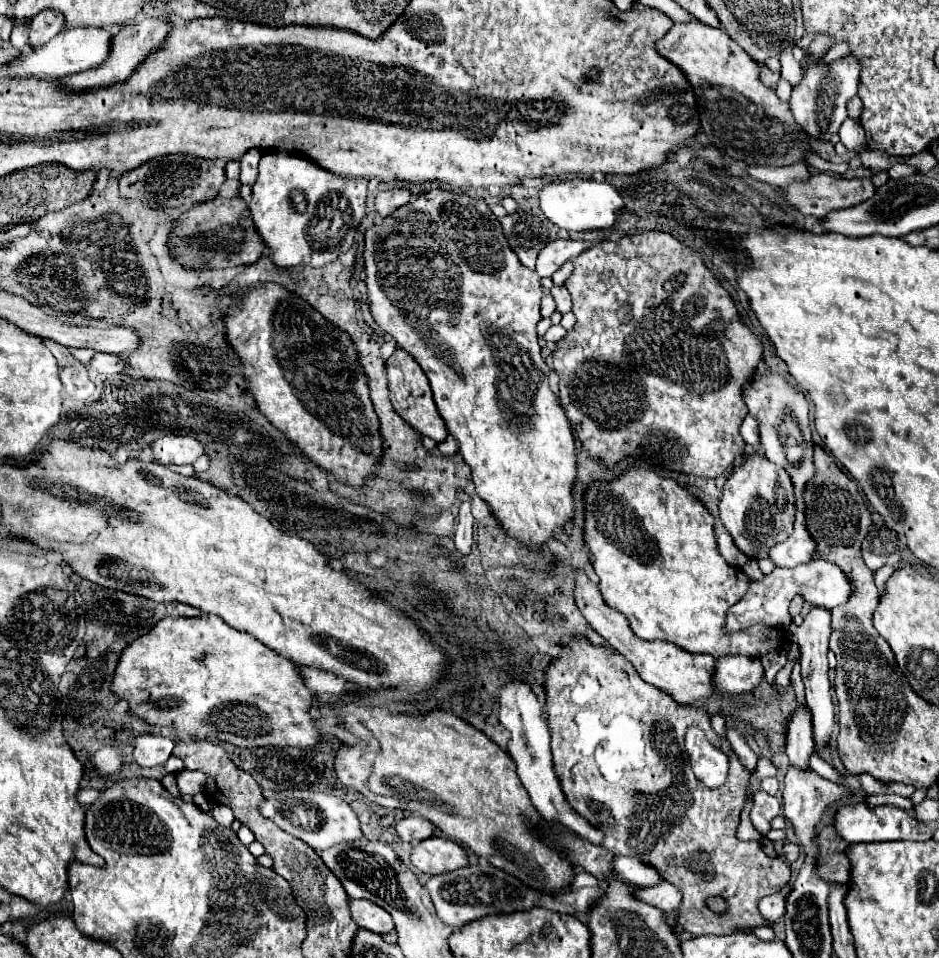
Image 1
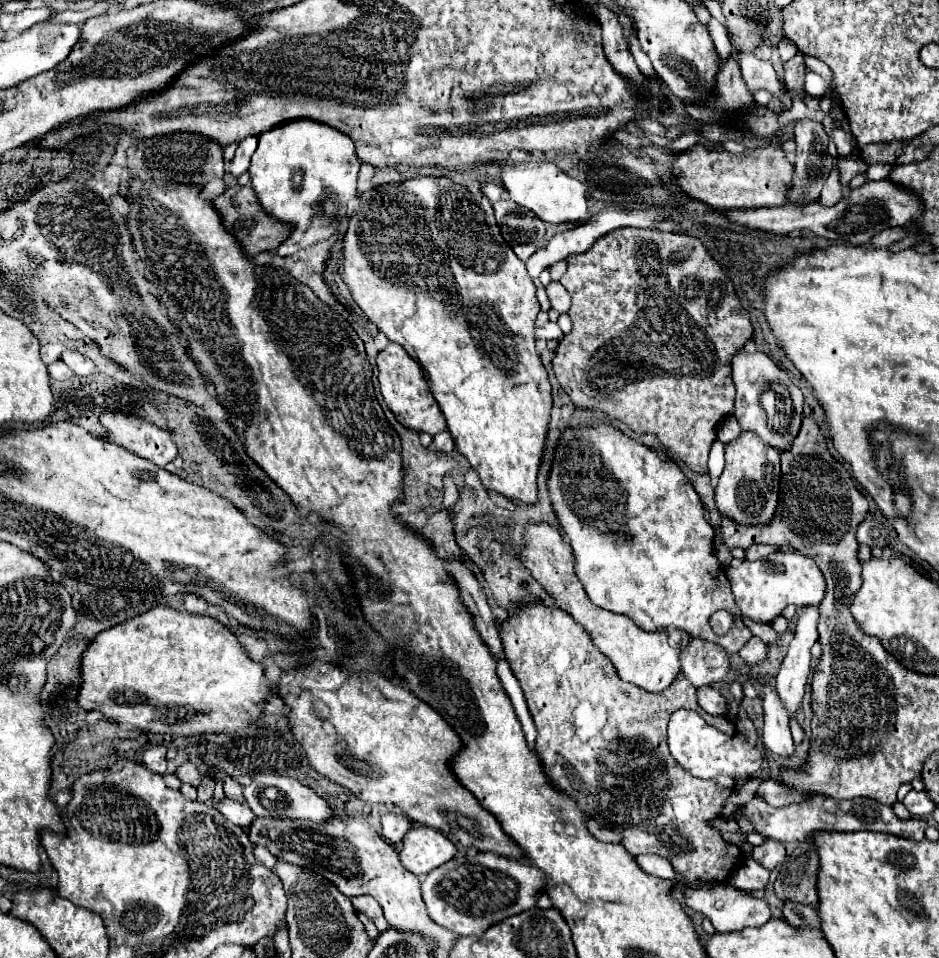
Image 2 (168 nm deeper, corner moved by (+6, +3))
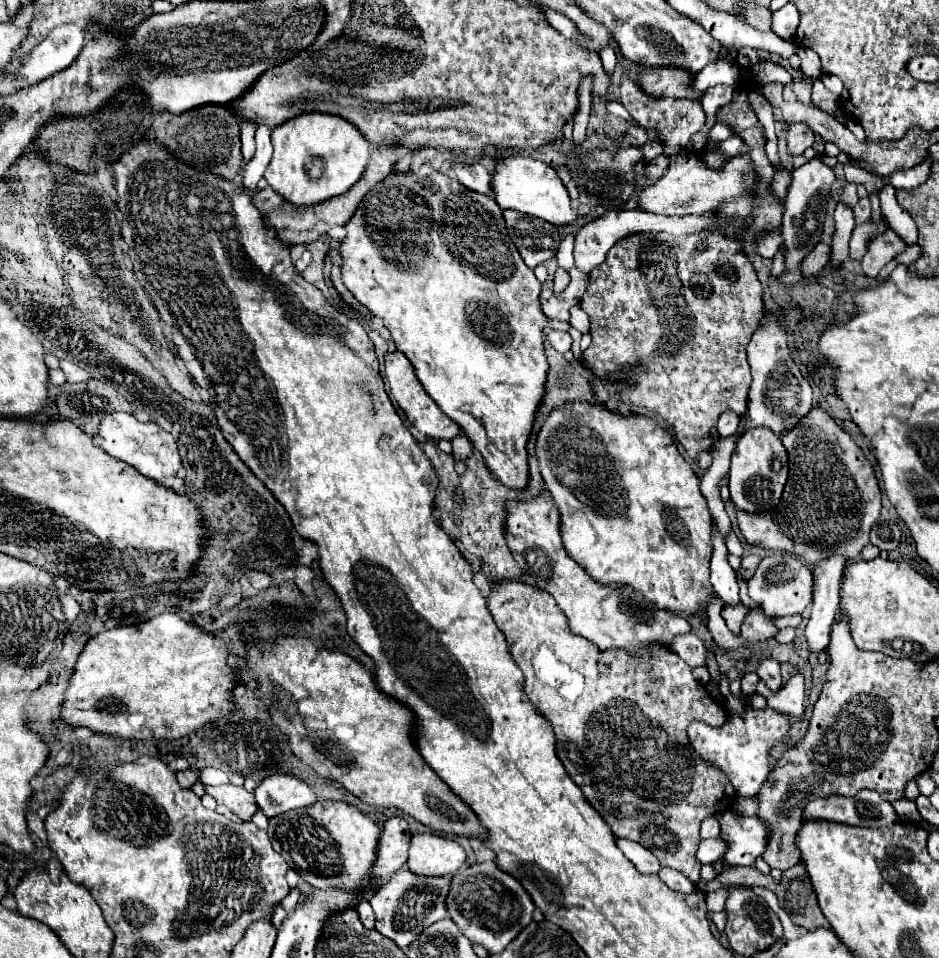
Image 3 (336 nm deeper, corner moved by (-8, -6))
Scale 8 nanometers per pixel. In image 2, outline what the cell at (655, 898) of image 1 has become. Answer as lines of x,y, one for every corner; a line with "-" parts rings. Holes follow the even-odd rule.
676,884
674,896
676,896
676,900
680,900
680,904
690,906
692,910
708,916
718,934
738,932
738,930
744,930
744,928
750,928
750,926
760,928
770,920
770,908
768,908
766,900
752,898
752,896
744,894
742,890
732,888
728,884
704,884
700,890
688,890
688,888

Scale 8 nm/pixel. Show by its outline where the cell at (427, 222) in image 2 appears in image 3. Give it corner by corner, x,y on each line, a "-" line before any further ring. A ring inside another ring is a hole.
424,163
418,171
410,173
390,173
382,183
378,183
362,203
358,205
354,217
346,225
346,239
342,241
340,255
344,257
342,265
342,281
350,289
350,293
368,307
376,317
382,317
386,329
392,333
392,339
396,343
396,349
402,351
410,363
414,365
416,377
424,385
426,393
436,401
436,405
454,421
460,425
464,435
470,439
470,443
482,453
482,459
492,475
496,475
506,487
514,491
524,491
530,483
528,473
528,441
532,435
534,419
540,411
540,405
546,395
546,379
548,379
548,359
542,345
542,329
546,325
546,315
540,307
540,293
542,285
536,279
534,271
524,265
516,245
510,241
506,231
506,221
502,217
502,209
498,203
494,203
494,197
480,195
476,191
466,189
462,183
452,181
448,175
434,171
428,163

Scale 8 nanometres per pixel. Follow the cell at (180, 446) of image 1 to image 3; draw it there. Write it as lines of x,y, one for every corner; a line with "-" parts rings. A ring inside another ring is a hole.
130,413
106,415
100,423
100,431
94,437
94,441
112,457
116,457
124,463
130,463
140,473
144,473
146,477
150,477
150,479
166,485
166,487
172,487
172,481
174,481
178,469
182,467
182,459
180,459
180,453
178,453
176,439
170,433
166,433
162,427
158,427
156,423
152,423
152,421
140,423

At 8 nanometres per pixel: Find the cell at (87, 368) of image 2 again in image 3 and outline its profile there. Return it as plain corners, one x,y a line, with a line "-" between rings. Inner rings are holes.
60,361
60,369
66,373
70,383
82,383
90,379
90,373
86,369
80,369
76,363
72,361

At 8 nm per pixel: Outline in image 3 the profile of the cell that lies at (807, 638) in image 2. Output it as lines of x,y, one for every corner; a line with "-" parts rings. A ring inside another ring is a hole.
828,557
822,565
814,567
814,603
806,623
808,651
818,653
828,647
830,627
836,619
840,603
840,581
846,561
842,557

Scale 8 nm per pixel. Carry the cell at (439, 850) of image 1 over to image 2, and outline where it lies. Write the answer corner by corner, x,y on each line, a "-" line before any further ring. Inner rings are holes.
418,826
406,832
402,840
400,860
412,874
422,876
452,860
454,854
456,846
442,832
436,832
428,826

